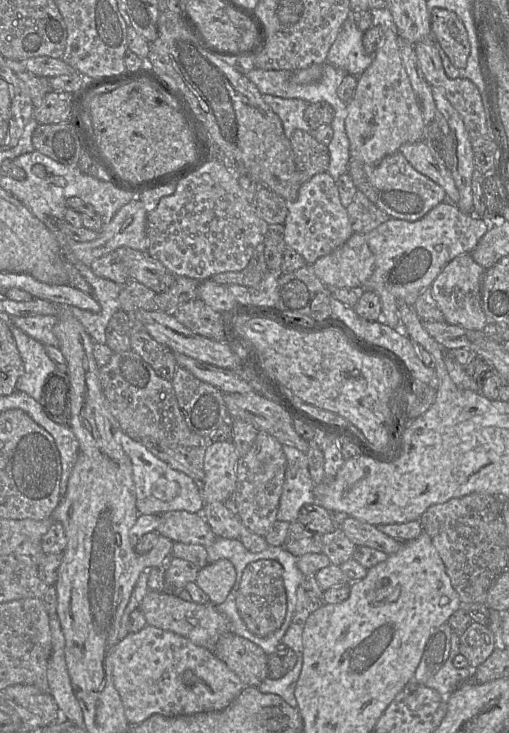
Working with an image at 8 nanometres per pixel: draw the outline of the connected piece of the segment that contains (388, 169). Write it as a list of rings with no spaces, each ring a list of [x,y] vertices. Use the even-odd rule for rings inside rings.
[[[400,151],[384,157],[377,164],[365,164],[351,158],[348,174],[357,190],[391,218],[416,221],[446,198],[445,190],[425,175],[418,172]]]

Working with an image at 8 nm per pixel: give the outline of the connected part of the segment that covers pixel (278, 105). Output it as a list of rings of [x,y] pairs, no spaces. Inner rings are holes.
[[[262,95],[264,101],[279,116],[283,124],[284,133],[287,138],[291,138],[295,130],[303,130],[313,134],[309,124],[304,119],[304,111],[309,102],[303,99],[286,99],[272,95]]]

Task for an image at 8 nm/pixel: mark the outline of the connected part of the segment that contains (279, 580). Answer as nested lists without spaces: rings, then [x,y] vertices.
[[[262,559],[248,564],[236,593],[236,606],[246,627],[253,634],[266,637],[276,631],[283,624],[287,611],[282,565],[271,559]]]

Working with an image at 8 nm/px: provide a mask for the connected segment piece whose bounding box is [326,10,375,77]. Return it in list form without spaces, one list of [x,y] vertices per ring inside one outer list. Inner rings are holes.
[[[352,10],[332,44],[326,64],[359,77],[373,62],[375,54],[368,54],[362,43],[362,32],[353,20]]]

